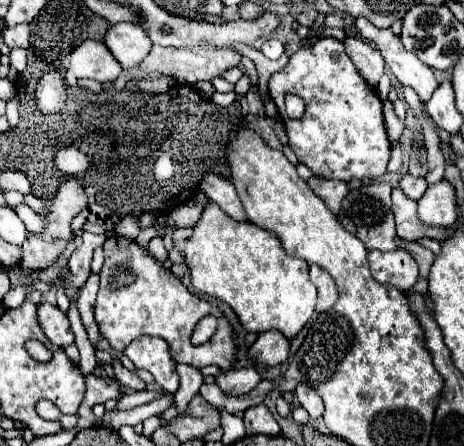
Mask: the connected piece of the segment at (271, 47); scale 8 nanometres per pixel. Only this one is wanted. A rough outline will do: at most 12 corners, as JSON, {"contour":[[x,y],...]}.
{"contour":[[270,38],[260,50],[266,58],[278,60],[282,54],[280,40]]}

